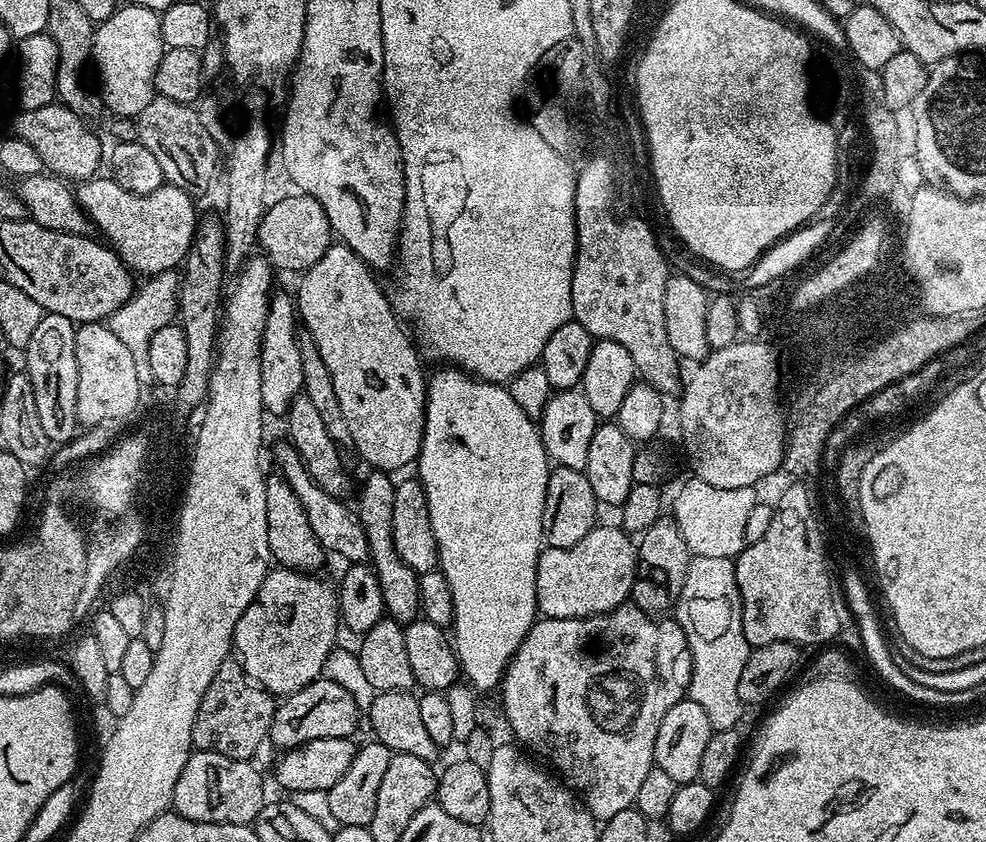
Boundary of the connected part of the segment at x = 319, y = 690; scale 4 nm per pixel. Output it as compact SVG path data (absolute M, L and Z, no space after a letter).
M321 678L302 686L294 694L283 697L276 705L276 713L268 731L268 740L279 750L297 748L299 744L314 742L318 738L349 738L362 724L362 708L338 682Z

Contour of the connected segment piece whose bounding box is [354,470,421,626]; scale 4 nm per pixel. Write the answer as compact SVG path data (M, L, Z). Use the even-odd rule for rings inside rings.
M372 470L367 474L369 476L365 478L364 485L360 488L360 501L354 504L354 511L366 530L370 567L382 586L384 611L401 626L407 626L421 615L420 577L414 570L410 570L410 566L406 566L406 562L402 562L402 558L398 556L398 550L394 548L392 515L397 481L389 473L379 470Z

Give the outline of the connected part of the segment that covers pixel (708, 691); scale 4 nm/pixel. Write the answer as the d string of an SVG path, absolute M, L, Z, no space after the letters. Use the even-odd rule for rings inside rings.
M692 556L689 568L686 570L681 594L675 602L674 619L682 626L692 655L692 681L688 683L687 695L694 702L698 702L702 710L706 710L706 718L710 718L710 726L713 730L721 732L736 728L739 725L740 711L742 711L738 698L738 678L742 678L742 666L746 666L750 646L742 630L742 602L735 563L726 558Z

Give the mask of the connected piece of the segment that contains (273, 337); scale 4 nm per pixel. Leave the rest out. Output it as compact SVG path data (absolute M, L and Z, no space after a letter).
M273 295L268 302L266 330L262 334L262 402L265 413L272 412L280 418L287 417L288 407L301 395L302 354L296 341L298 335L298 313L293 297Z

